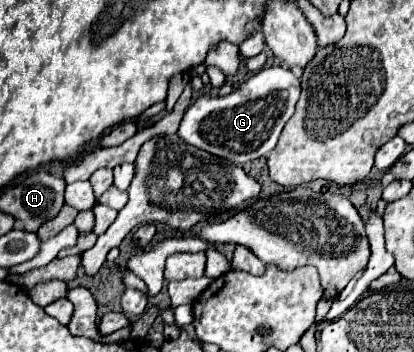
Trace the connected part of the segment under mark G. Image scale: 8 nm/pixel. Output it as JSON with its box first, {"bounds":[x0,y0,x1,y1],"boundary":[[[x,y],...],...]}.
{"bounds":[178,66,300,164],"boundary":[[[282,66],[262,68],[228,96],[200,96],[184,114],[178,136],[188,144],[236,164],[266,156],[278,142],[300,98],[300,80]]]}

